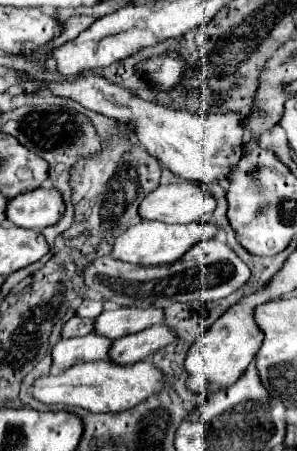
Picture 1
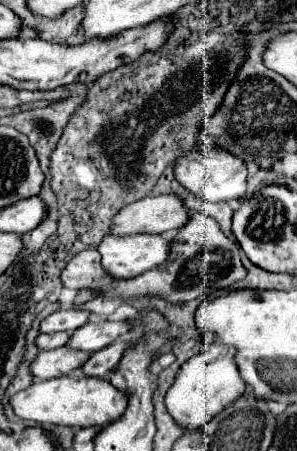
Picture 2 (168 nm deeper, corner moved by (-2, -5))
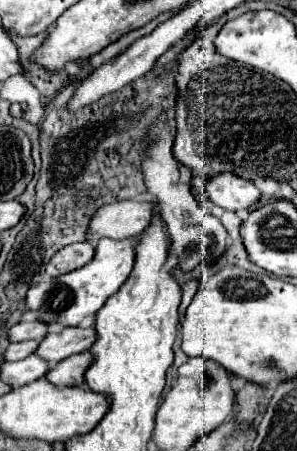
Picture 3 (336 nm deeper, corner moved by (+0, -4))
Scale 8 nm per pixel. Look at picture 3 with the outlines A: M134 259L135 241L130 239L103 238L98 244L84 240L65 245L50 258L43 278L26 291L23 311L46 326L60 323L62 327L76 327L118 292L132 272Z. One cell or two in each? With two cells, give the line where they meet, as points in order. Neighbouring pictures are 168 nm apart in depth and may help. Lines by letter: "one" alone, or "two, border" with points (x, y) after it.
A: two, border (95, 244), (93, 256), (84, 265), (60, 274), (57, 277), (45, 275)

